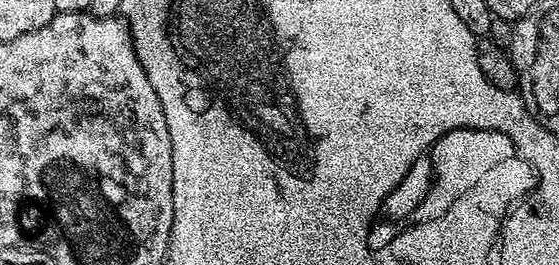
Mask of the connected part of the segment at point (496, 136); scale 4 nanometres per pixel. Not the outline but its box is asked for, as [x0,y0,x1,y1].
[417,129,519,220]

